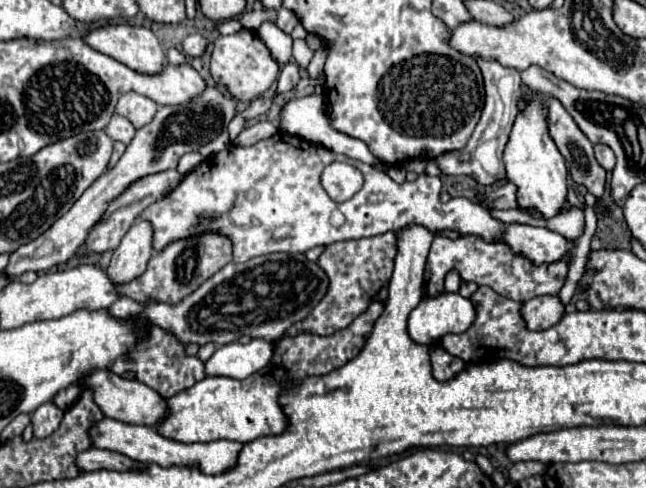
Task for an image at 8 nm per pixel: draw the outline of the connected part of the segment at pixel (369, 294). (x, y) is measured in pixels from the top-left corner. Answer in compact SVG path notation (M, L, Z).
M387 231L383 235L357 239L357 241L331 243L317 259L317 263L325 269L325 273L331 279L329 293L305 321L295 323L285 335L297 335L301 331L311 331L317 335L333 335L335 331L345 329L357 315L361 315L369 307L369 303L375 297L381 299L379 291L387 289L389 277L393 273L395 253L397 253L395 231Z

